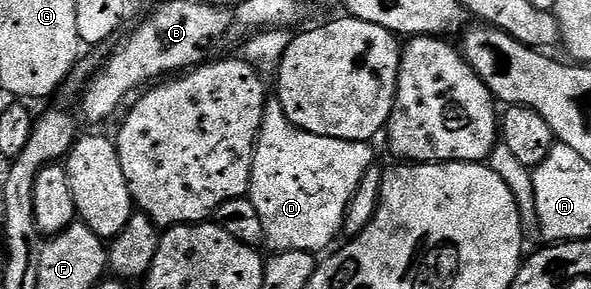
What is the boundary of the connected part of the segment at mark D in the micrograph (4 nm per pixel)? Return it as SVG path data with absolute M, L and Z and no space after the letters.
M268 98L267 106L263 108L259 139L255 142L249 198L253 209L257 209L257 214L261 216L261 225L265 225L265 243L268 248L272 247L272 252L326 252L326 247L335 238L340 238L349 201L353 193L357 193L361 177L365 177L367 170L376 162L375 151L371 146L370 142L358 143L309 133L289 121L278 98Z

